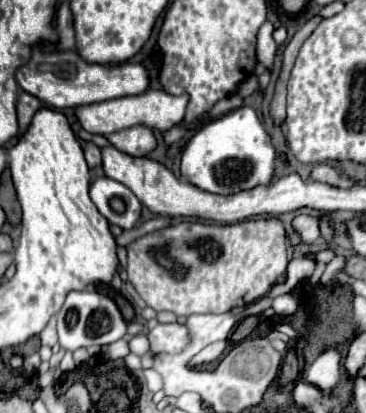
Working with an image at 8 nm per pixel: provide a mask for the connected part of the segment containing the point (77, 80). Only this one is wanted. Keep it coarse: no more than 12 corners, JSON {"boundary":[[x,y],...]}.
{"boundary":[[34,47],[22,91],[62,111],[146,93],[140,63],[86,63]]}

